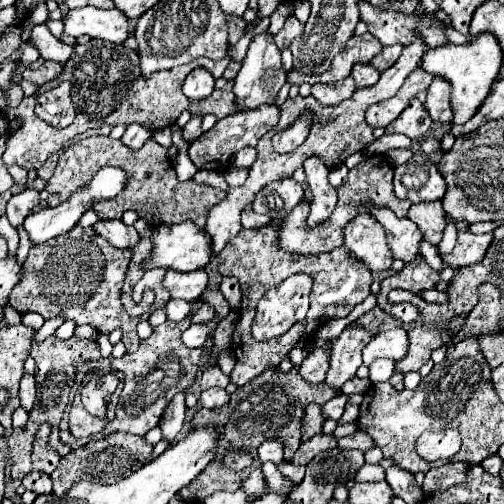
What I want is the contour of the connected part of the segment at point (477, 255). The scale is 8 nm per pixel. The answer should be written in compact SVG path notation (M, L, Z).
M460 230L460 238L456 242L456 248L450 254L446 254L442 260L452 268L462 268L462 266L482 262L490 242L492 242L492 232L472 234L470 230Z

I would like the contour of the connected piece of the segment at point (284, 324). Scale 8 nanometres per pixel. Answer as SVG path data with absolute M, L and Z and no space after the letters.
M294 274L267 292L257 304L251 330L254 339L278 338L288 332L294 322L304 320L310 290L312 280L306 274Z

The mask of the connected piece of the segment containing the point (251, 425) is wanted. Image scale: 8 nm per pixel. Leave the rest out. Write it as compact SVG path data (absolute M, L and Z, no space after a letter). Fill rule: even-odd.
M296 366L290 372L282 372L280 368L268 368L262 374L258 374L258 378L238 388L230 396L228 406L222 406L218 410L200 408L194 414L192 428L204 426L204 422L222 426L224 440L232 442L232 446L236 448L246 448L254 460L256 460L258 446L270 438L282 438L284 454L294 454L296 448L300 446L300 428L302 428L302 416L306 412L306 406L310 402L324 404L334 396L338 396L338 390L332 390L324 382L322 384L306 382L298 374Z

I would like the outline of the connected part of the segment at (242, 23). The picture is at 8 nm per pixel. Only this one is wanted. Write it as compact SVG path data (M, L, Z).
M228 16L228 44L234 46L238 42L238 38L250 28L250 24L244 18L232 18Z

